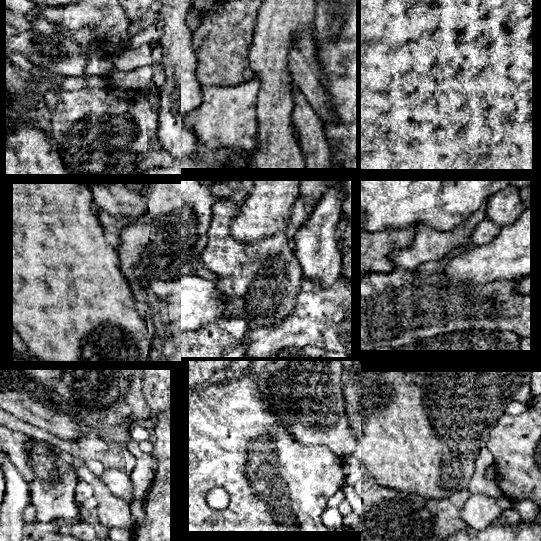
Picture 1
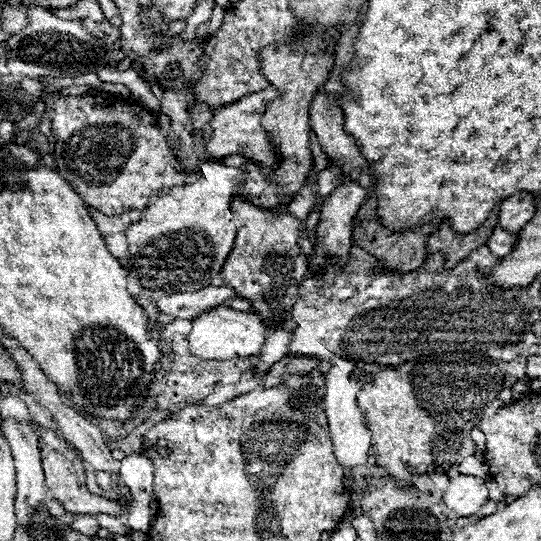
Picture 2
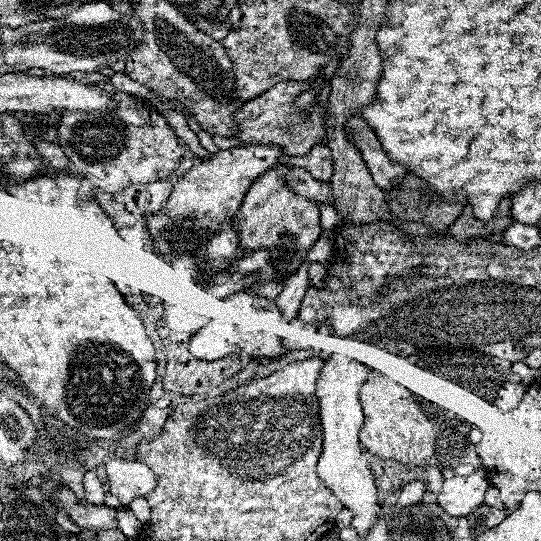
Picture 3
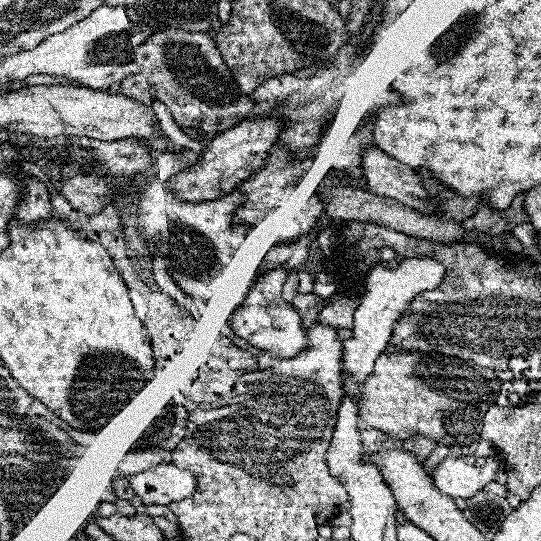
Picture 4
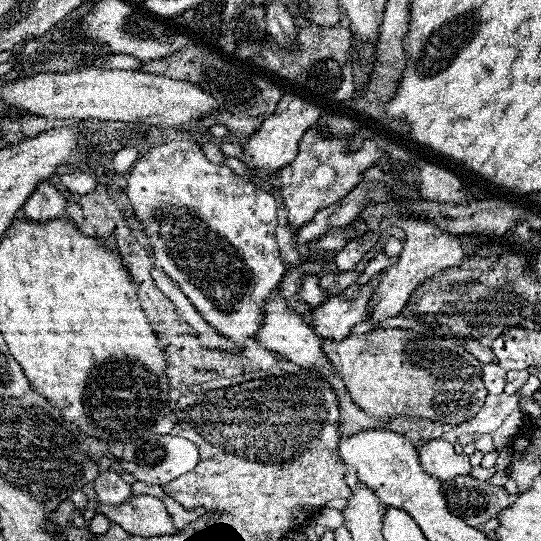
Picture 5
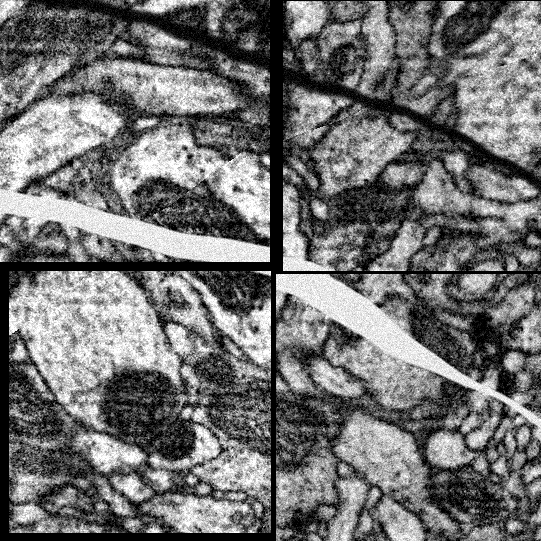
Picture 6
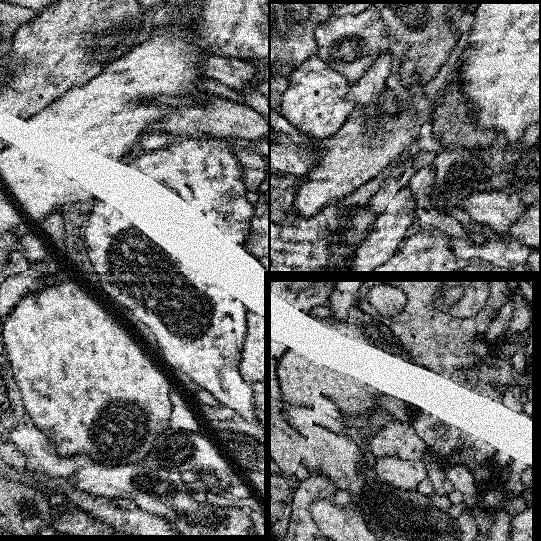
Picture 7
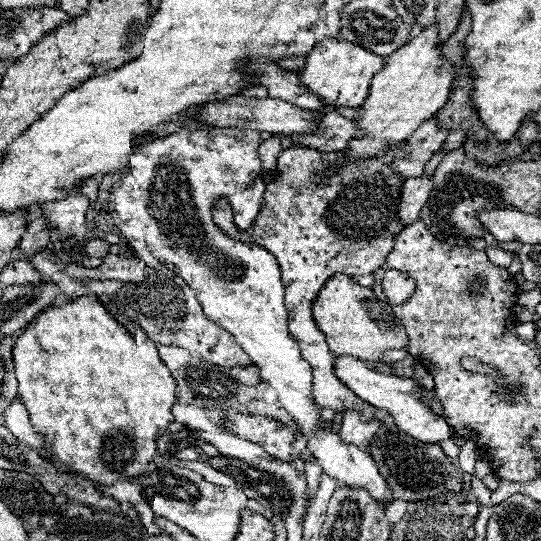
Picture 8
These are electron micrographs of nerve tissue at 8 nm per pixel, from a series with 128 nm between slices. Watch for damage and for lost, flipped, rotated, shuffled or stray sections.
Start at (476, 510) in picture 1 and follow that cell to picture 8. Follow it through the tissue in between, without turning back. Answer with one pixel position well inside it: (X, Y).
(409, 405)

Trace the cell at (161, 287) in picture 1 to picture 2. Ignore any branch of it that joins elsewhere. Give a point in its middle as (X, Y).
(181, 305)

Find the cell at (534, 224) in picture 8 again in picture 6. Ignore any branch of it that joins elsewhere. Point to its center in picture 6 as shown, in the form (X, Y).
(487, 184)

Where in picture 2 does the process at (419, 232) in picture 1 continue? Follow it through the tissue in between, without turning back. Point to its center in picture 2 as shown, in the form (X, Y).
(456, 247)

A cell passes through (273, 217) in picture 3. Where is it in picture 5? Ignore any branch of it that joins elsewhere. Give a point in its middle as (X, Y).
(322, 173)

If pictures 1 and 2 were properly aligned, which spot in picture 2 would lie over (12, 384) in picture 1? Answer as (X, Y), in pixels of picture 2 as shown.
(28, 370)

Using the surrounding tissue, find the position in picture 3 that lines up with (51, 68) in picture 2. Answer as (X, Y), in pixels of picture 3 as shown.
(49, 55)

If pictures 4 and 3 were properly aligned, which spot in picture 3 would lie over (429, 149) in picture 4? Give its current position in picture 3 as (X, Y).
(425, 142)

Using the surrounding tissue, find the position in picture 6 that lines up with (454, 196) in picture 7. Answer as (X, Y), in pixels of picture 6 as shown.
(482, 180)

